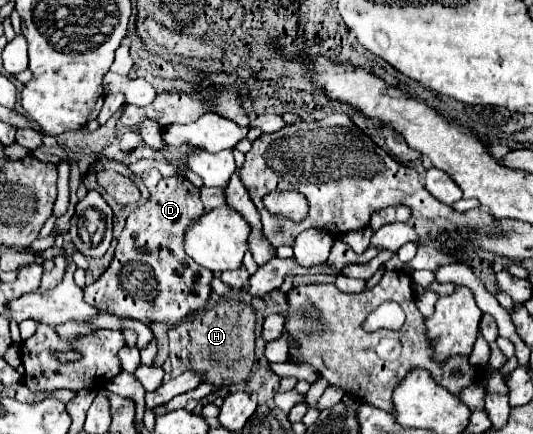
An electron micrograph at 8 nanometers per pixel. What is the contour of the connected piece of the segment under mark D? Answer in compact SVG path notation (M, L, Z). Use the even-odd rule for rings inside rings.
M180 175L160 179L156 193L126 219L110 267L92 285L84 287L86 301L118 317L160 323L168 323L164 321L164 315L158 313L160 305L172 303L172 323L168 325L176 325L182 317L204 309L212 293L210 283L214 273L196 265L196 261L192 261L184 251L184 233L202 211L200 189L188 179ZM166 259L172 259L172 263L160 263Z

